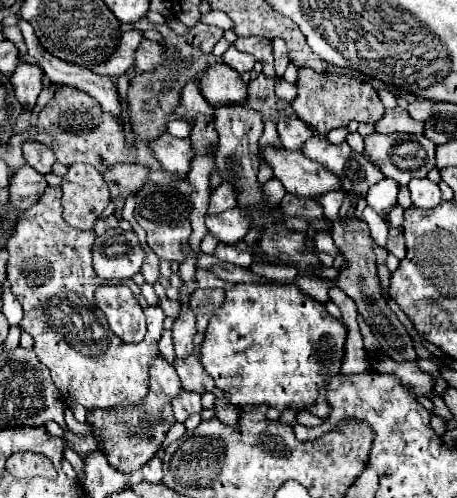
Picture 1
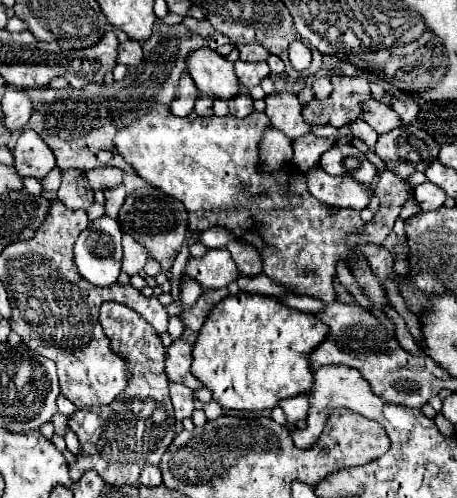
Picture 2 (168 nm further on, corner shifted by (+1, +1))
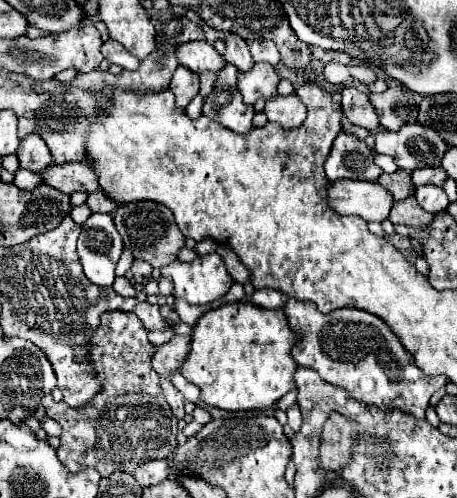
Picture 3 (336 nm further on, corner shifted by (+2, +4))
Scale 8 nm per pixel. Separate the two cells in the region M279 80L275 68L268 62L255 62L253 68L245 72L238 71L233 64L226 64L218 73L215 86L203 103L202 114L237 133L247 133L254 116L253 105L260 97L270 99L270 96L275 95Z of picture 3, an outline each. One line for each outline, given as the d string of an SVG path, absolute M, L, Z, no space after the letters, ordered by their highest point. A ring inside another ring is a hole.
M255 62L249 71L238 71L237 88L244 103L254 105L260 98L270 99L275 95L279 76L275 68L268 62Z
M226 64L220 70L213 90L203 103L202 114L237 133L247 133L251 129L254 106L244 103L237 88L237 74L233 64Z

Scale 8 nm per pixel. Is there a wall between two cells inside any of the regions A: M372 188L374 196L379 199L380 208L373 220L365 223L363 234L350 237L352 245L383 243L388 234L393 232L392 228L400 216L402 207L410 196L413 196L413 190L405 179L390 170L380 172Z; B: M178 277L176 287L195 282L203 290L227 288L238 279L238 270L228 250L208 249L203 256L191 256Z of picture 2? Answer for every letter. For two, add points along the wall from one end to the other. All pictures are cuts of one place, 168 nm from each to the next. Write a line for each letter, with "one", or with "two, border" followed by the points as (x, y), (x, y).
A: one
B: one

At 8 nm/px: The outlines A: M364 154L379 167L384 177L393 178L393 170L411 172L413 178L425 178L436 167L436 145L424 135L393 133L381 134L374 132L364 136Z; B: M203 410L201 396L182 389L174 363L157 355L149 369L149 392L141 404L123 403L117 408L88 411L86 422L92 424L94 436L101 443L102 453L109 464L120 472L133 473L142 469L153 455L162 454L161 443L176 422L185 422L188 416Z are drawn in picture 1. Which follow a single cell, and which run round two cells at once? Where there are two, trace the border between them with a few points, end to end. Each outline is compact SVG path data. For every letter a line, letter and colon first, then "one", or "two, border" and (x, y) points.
A: one
B: two, border (182, 389), (171, 401), (173, 415), (177, 421)

